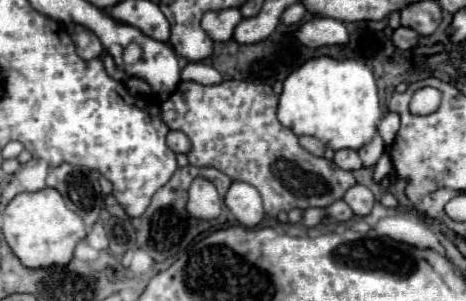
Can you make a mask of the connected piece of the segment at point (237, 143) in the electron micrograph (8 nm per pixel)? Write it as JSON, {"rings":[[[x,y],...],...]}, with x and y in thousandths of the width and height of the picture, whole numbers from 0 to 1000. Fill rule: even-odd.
{"rings":[[[412,269],[382,276],[378,302],[348,342],[348,395],[373,435],[403,449],[412,502],[403,535],[416,555],[459,555],[485,575],[498,601],[524,601],[545,615],[567,668],[567,701],[592,721],[601,701],[700,688],[738,648],[725,595],[725,561],[712,535],[695,522],[674,522],[639,482],[639,455],[609,422],[597,389],[597,316],[588,316],[579,282],[549,282],[532,269],[481,269],[472,282],[425,282]]]}

